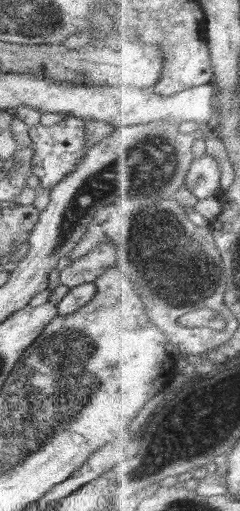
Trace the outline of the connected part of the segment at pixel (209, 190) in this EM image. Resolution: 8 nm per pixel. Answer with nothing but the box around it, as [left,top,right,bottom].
[187,153,222,200]

